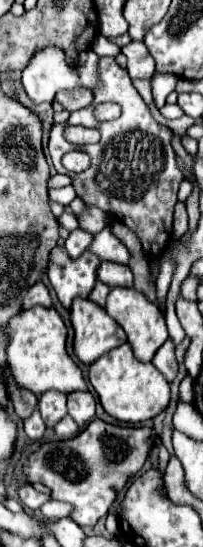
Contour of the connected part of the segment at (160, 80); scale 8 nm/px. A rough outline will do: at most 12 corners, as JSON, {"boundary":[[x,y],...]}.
{"boundary":[[156,72],[152,80],[154,104],[162,108],[176,88],[178,76]]}

